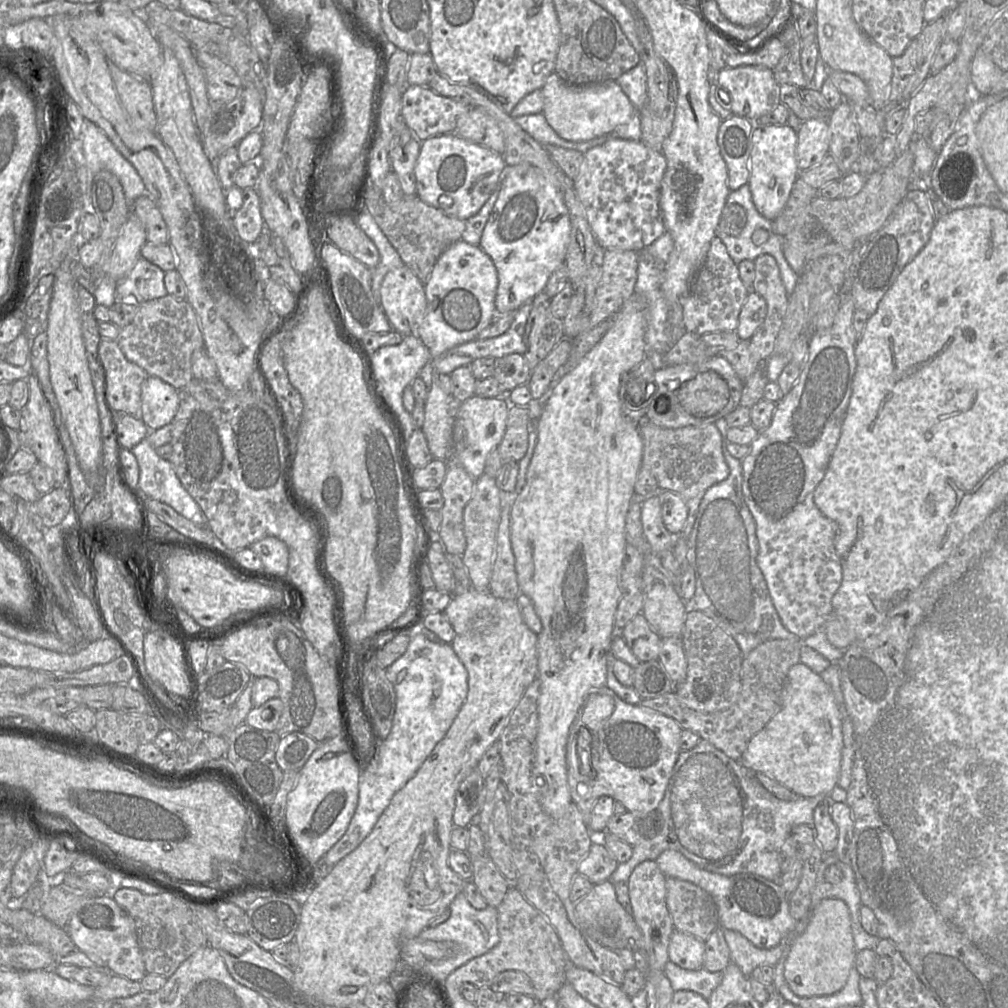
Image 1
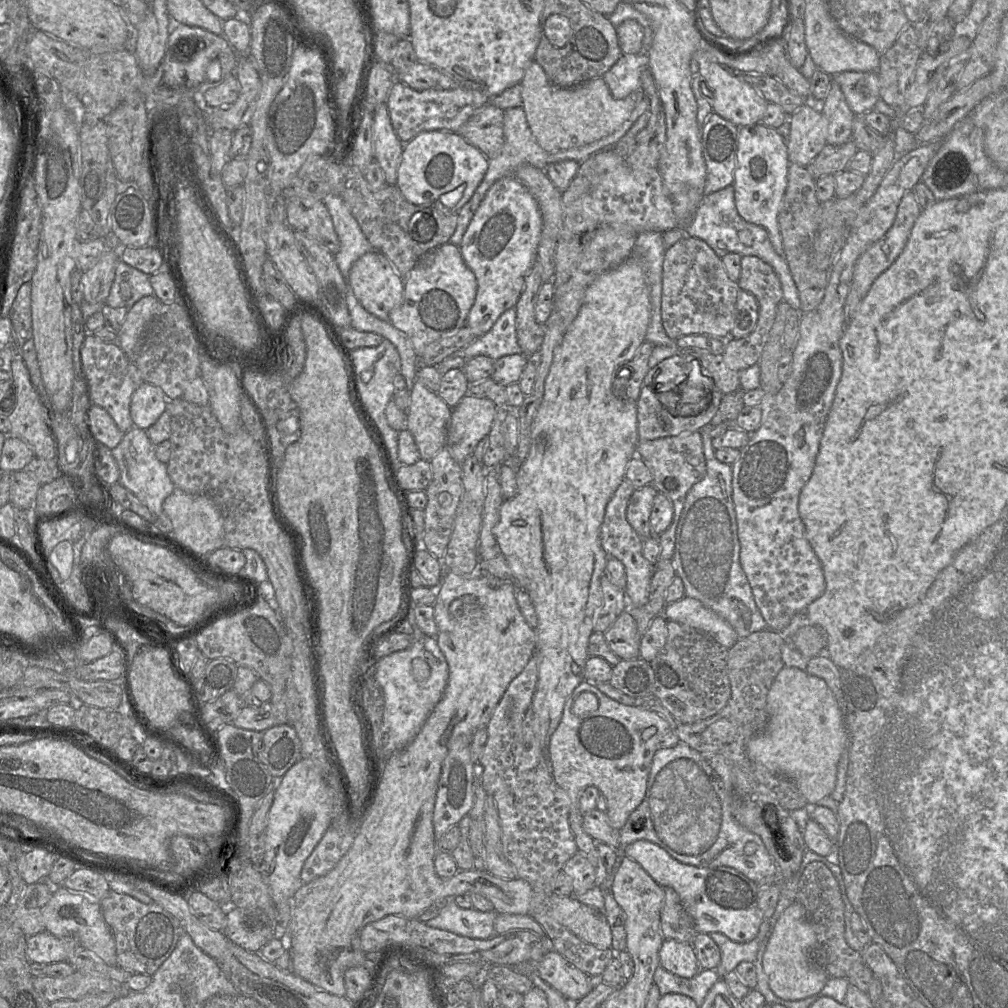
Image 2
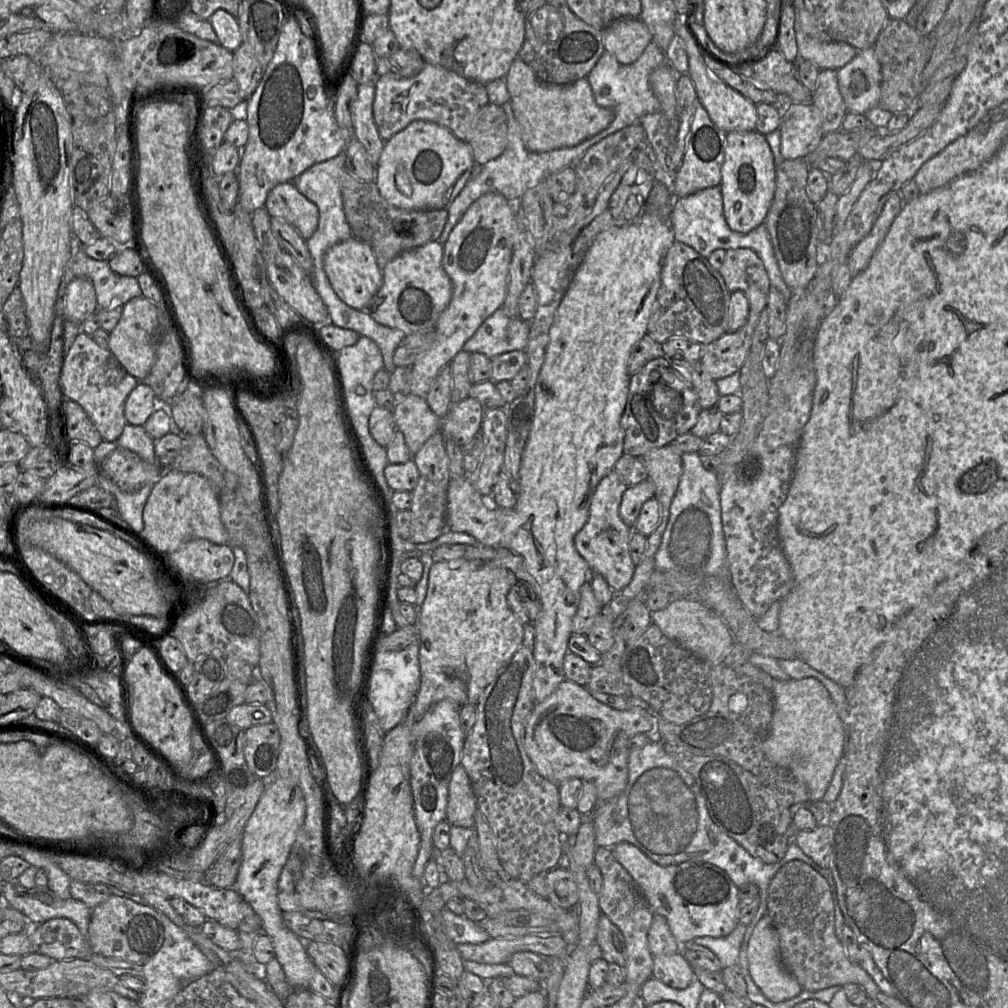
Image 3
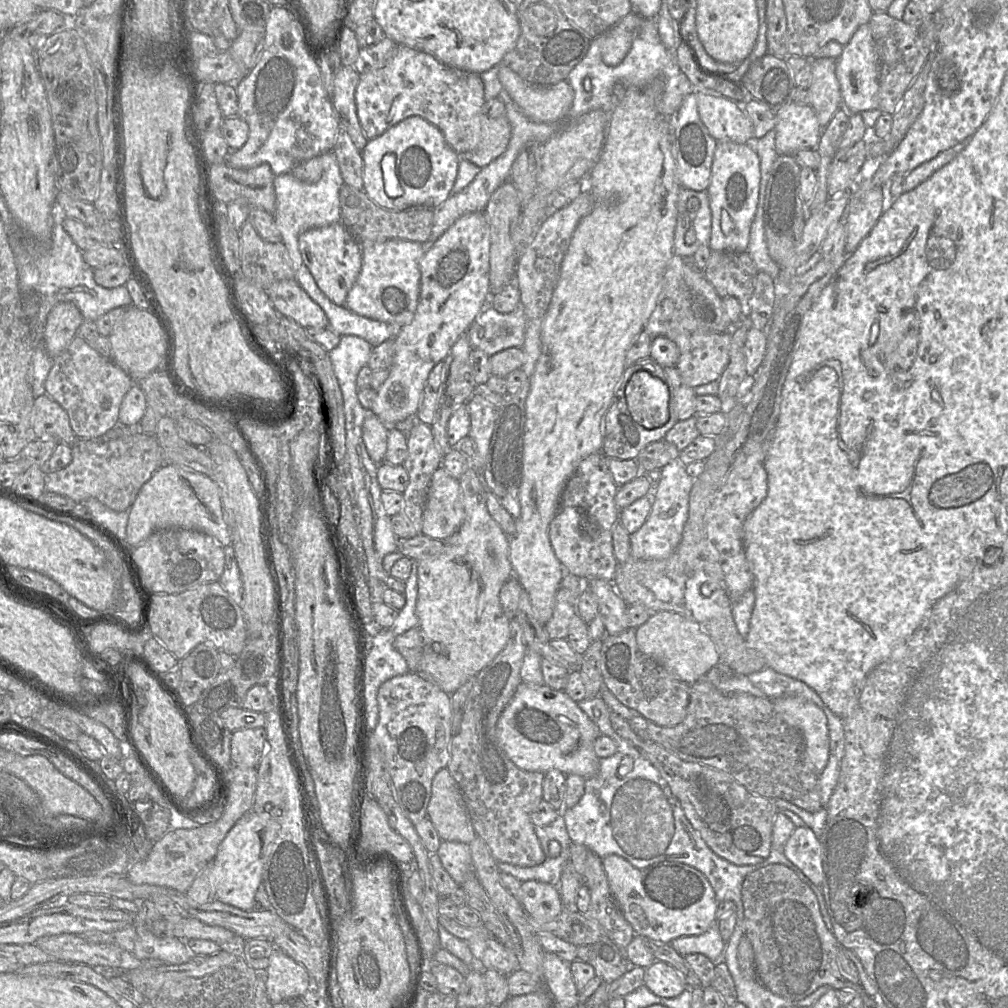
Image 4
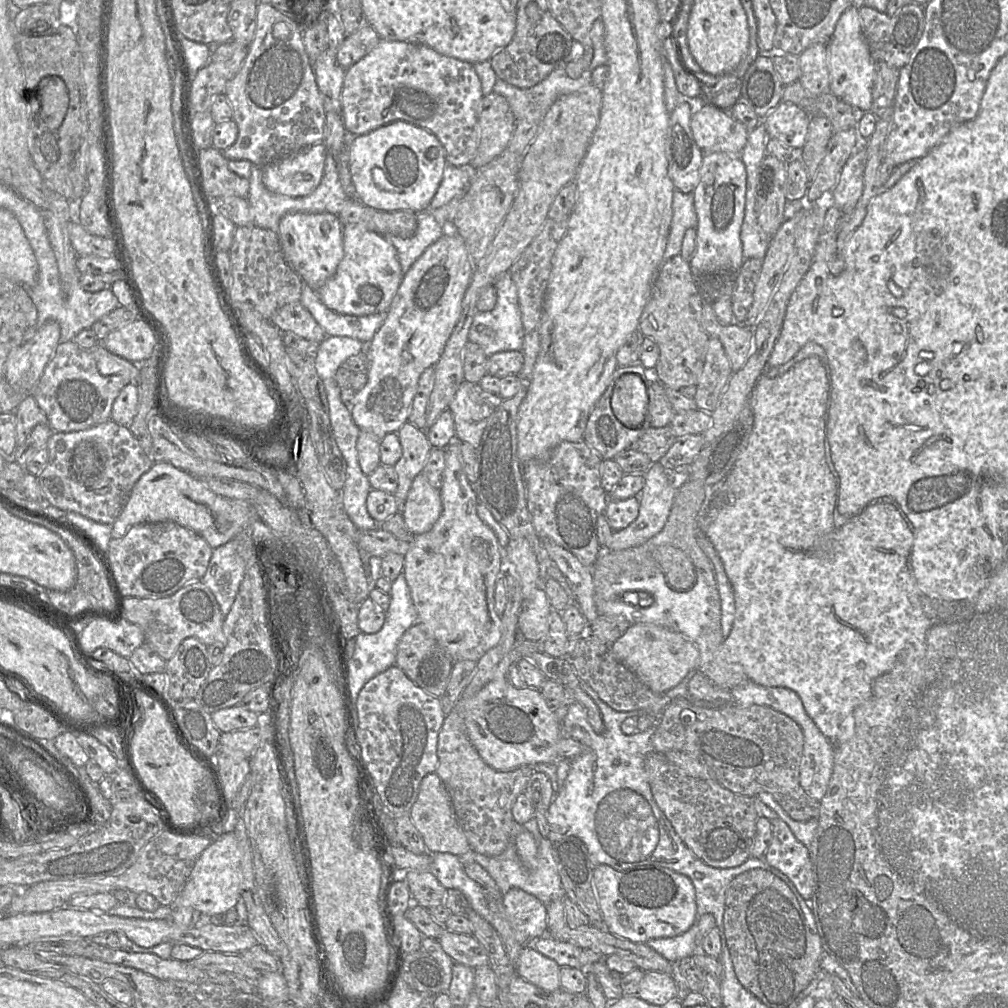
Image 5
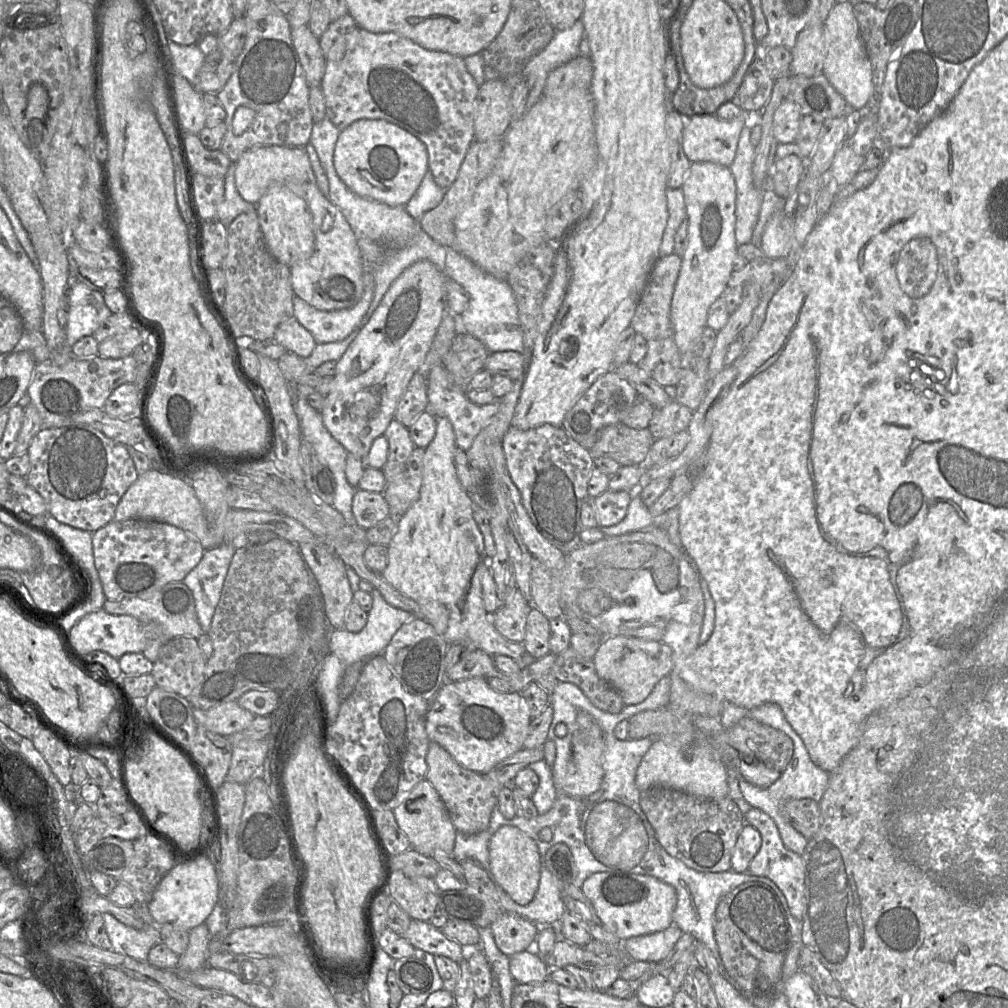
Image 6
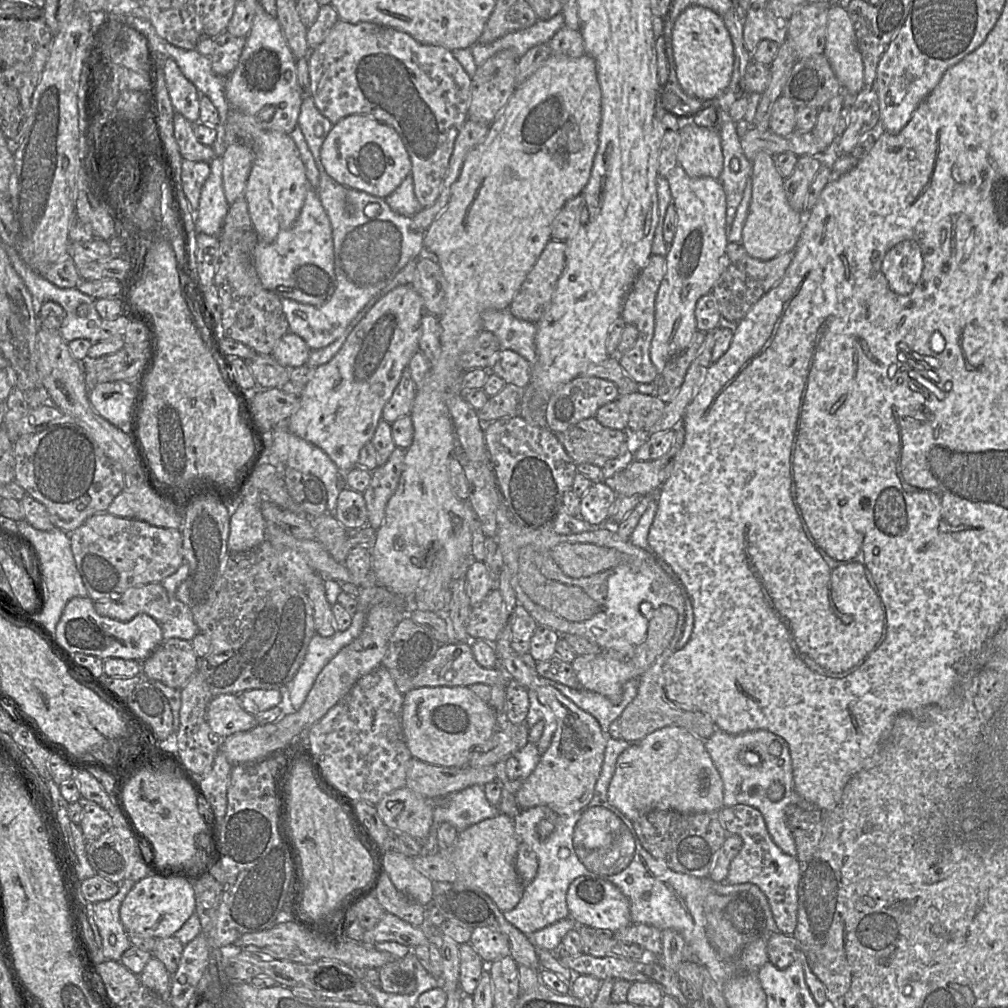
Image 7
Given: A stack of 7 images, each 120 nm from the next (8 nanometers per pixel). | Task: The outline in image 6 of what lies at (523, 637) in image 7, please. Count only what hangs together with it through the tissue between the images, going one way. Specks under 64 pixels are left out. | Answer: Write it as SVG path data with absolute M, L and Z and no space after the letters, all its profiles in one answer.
M532 608L526 623L524 649L532 658L542 658L550 653L550 620L538 609Z

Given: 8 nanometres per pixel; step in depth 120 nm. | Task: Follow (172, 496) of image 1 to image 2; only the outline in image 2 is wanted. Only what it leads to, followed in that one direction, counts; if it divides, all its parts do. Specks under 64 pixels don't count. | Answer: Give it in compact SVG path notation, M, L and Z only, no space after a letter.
M133 426L126 432L121 442L111 450L119 468L119 481L123 487L131 491L155 516L153 524L161 533L171 533L170 519L163 513L164 500L176 489L171 481L166 464L156 457L156 446L151 442L145 430Z

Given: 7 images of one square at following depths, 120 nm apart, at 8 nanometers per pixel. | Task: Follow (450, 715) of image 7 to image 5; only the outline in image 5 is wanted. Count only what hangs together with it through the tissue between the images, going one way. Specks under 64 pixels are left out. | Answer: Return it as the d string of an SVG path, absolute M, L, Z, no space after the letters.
M518 633L517 640L497 665L492 679L474 696L466 700L463 699L463 718L469 740L485 763L495 770L510 771L538 763L557 763L561 759L557 752L557 744L562 738L561 721L556 715L556 710L548 706L539 689L531 687L518 688L508 680L511 665L520 658L529 659L531 663L539 668L547 680L559 680L559 683L570 688L573 693L576 693L576 688L580 688L580 680L573 666L565 658L553 657L544 653L542 643L527 640Z

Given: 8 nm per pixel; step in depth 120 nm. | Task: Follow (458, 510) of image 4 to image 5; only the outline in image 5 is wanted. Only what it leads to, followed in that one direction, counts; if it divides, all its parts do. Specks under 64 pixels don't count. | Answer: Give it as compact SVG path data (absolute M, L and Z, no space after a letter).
M424 471L414 479L407 499L402 508L402 515L405 523L413 535L419 535L428 532L439 519L443 510L440 486L431 485L424 477Z

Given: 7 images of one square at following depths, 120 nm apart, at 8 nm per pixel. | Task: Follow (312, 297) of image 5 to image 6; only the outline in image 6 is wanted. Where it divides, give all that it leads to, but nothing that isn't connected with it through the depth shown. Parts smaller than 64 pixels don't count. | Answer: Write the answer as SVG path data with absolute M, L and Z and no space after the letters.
M373 268L364 275L365 290L360 301L342 310L322 311L294 295L293 316L313 336L316 344L345 339L364 318L374 293Z

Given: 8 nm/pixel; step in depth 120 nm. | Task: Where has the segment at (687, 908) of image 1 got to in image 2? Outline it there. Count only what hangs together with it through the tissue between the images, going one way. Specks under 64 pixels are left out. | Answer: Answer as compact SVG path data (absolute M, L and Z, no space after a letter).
M665 888L665 899L661 910L661 931L665 940L691 943L698 934L693 920L685 910L681 899L673 888Z

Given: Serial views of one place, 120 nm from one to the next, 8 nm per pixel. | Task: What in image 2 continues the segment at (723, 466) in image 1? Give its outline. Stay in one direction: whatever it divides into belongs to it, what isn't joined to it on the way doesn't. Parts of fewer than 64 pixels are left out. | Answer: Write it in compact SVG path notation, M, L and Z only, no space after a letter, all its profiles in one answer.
M695 431L695 432L683 433L677 436L641 441L639 442L636 448L635 454L638 455L638 457L640 457L640 459L650 469L653 476L653 481L651 485L657 490L658 493L665 495L673 503L674 518L672 524L665 532L663 532L659 536L656 536L661 548L659 560L656 563L659 564L661 561L667 559L669 560L672 558L675 548L675 534L676 534L677 523L683 509L686 495L691 489L691 487L697 482L701 481L706 475L707 467L706 467L705 455L703 452L702 435L699 431Z

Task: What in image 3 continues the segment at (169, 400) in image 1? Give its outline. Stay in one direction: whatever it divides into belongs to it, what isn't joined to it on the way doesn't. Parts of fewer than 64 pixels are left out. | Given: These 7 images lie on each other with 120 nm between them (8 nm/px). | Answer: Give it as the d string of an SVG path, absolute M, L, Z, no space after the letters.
M139 383L125 402L126 421L134 426L143 426L157 408L158 399L154 390L144 383Z

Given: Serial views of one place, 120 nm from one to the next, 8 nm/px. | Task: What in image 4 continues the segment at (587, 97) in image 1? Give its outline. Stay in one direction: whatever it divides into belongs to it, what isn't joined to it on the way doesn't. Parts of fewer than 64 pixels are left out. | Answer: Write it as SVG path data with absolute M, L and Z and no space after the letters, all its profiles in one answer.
M499 65L499 80L510 97L518 105L520 110L530 119L536 122L556 122L571 118L571 109L574 92L567 81L561 81L551 86L533 85L522 79L517 73L505 65Z

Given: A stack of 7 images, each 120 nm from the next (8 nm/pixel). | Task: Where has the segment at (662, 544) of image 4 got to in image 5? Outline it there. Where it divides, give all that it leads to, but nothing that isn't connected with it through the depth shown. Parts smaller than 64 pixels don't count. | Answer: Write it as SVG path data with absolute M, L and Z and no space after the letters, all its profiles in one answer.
M654 462L644 474L645 484L637 498L640 502L637 518L626 528L614 531L607 539L605 547L609 550L624 550L639 546L658 534L665 526L673 506L677 490L669 483L666 468Z

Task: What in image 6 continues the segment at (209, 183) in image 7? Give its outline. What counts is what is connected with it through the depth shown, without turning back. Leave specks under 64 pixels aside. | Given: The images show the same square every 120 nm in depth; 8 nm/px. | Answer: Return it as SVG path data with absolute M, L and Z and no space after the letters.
M234 164L229 167L224 176L224 201L219 205L215 219L229 225L238 215L256 211L256 204L247 202L239 194L235 185Z

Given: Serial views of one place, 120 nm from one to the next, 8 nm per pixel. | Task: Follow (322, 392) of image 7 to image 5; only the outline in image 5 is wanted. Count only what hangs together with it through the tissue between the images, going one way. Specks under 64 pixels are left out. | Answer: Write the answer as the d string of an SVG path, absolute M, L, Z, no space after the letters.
M457 233L444 234L430 247L428 247L426 251L424 251L424 253L405 272L403 280L391 302L391 305L385 313L385 320L382 326L375 333L373 339L368 344L365 344L365 348L363 350L367 353L367 356L369 358L369 368L366 371L367 382L362 389L357 391L354 399L352 400L352 406L350 406L352 418L360 430L370 431L378 438L383 439L383 437L388 433L397 432L406 422L408 422L412 402L417 392L419 378L424 370L426 370L430 366L435 365L439 361L445 348L446 342L451 336L460 318L462 311L462 300L467 288L471 283L473 273L474 267L470 261L466 244Z

